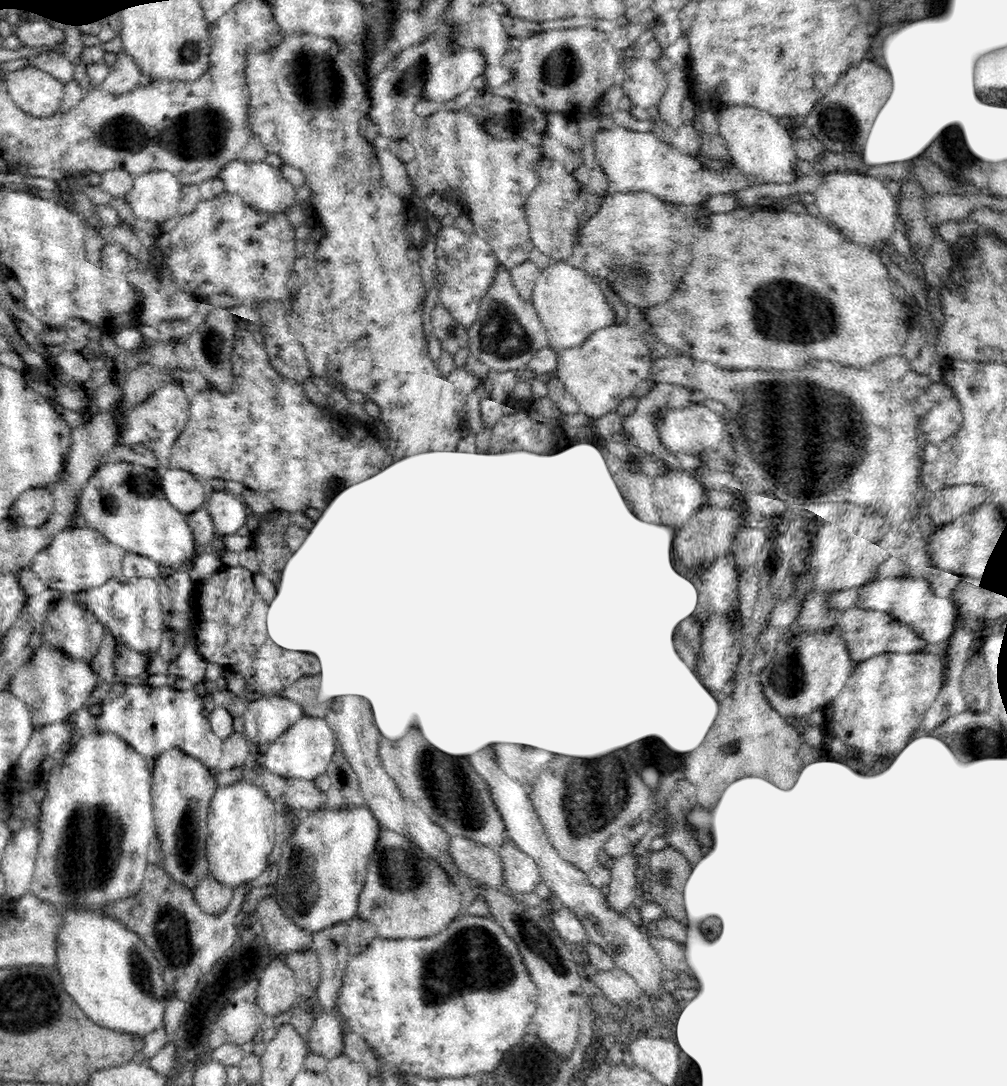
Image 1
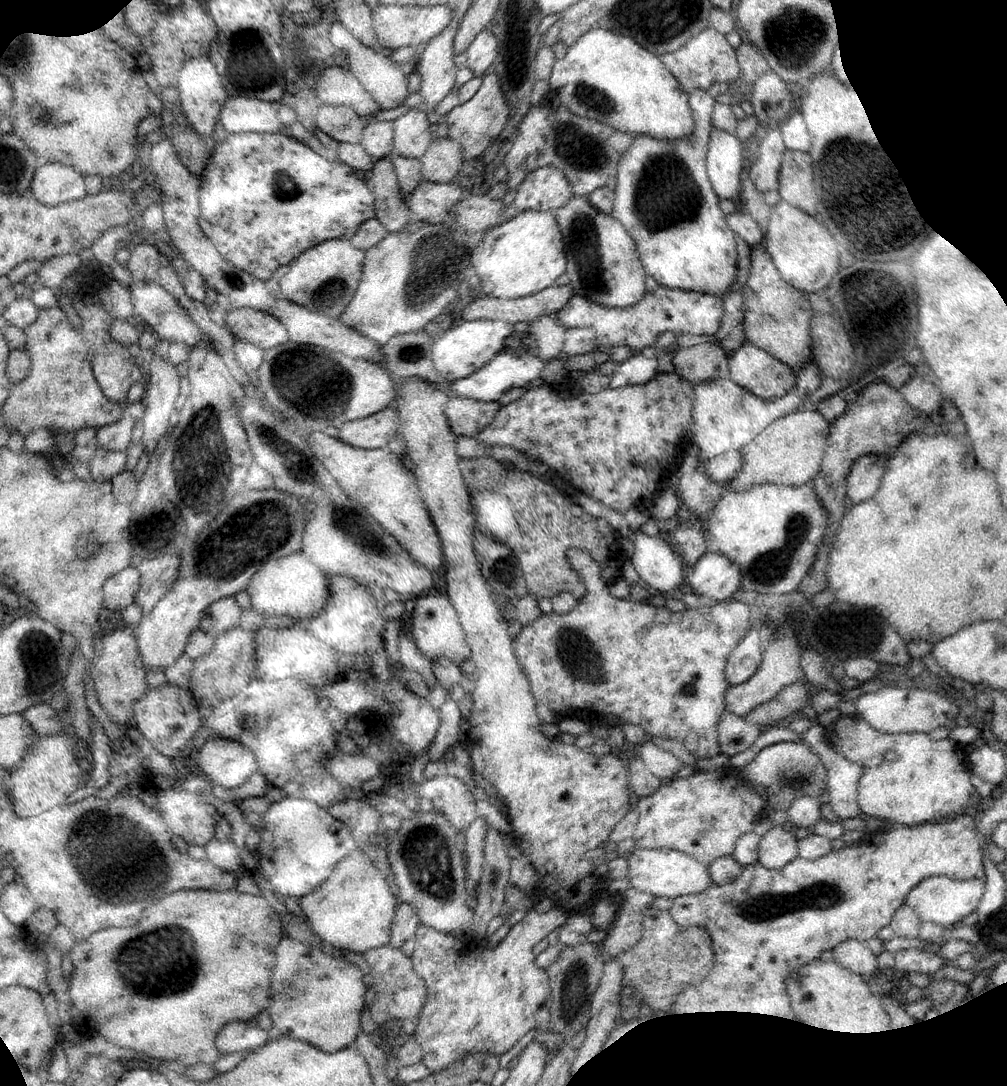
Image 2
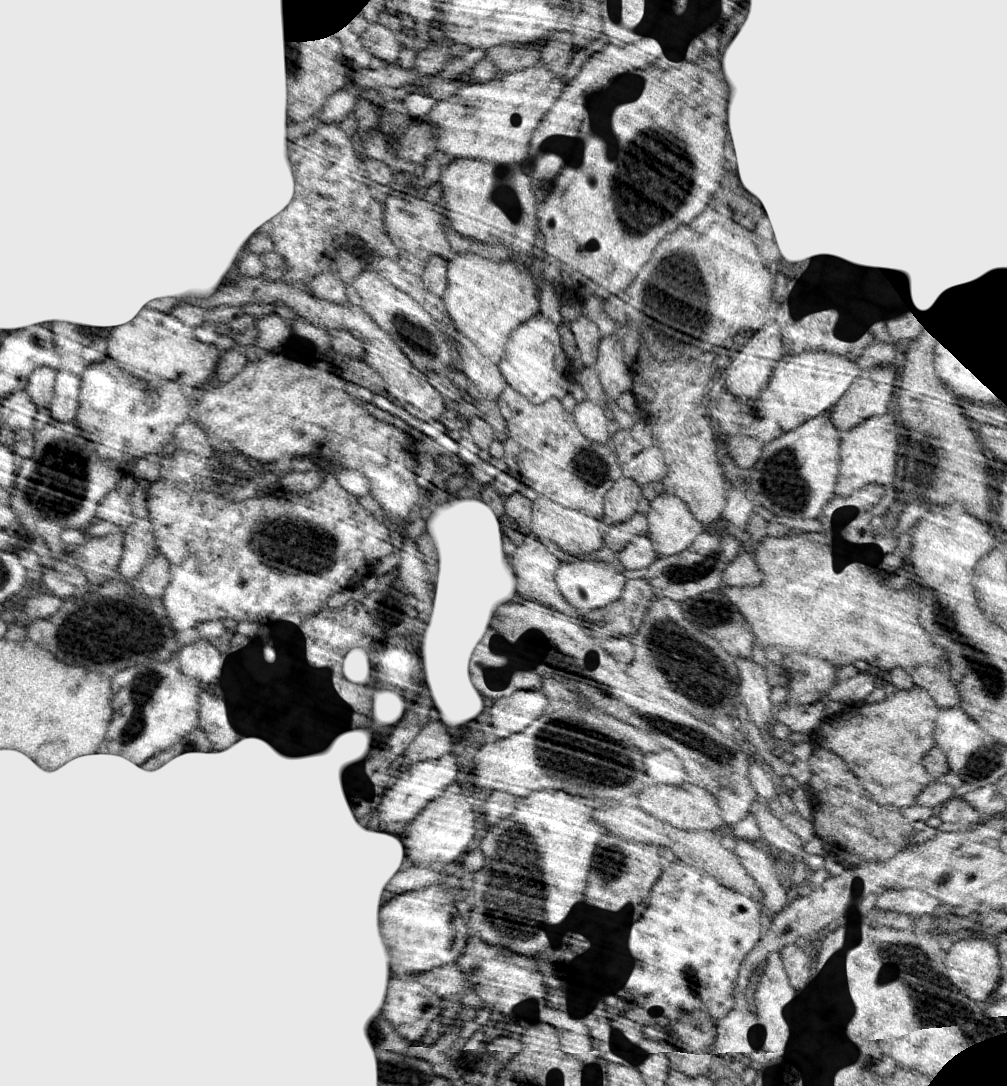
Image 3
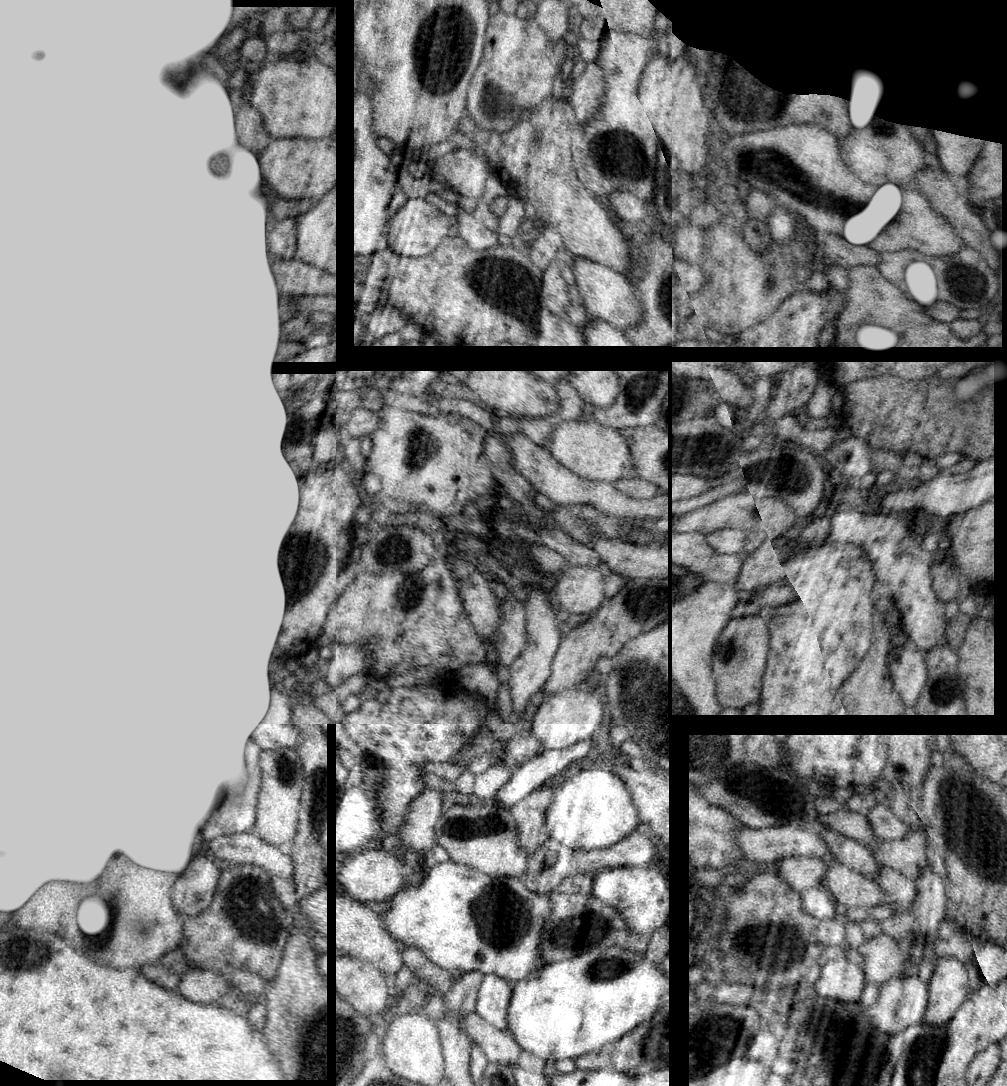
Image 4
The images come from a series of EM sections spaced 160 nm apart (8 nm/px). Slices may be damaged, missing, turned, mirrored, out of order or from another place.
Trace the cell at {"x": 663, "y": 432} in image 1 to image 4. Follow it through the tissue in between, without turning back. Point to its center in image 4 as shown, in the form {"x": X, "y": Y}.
{"x": 467, "y": 173}

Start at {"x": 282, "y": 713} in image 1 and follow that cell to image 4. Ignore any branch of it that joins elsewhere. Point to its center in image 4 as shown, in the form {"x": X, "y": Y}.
{"x": 532, "y": 670}

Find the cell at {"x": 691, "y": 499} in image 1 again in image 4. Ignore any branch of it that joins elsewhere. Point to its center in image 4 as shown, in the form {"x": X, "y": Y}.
{"x": 476, "y": 236}

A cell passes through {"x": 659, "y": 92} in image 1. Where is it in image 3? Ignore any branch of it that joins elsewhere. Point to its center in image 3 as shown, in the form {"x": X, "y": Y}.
{"x": 383, "y": 44}

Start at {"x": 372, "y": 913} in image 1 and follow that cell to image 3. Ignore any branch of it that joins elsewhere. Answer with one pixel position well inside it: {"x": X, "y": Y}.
{"x": 623, "y": 872}

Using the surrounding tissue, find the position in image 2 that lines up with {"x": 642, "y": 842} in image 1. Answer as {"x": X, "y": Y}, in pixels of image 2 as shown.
{"x": 150, "y": 411}

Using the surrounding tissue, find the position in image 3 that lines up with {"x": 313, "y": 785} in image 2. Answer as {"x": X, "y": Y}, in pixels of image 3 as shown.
{"x": 539, "y": 427}

